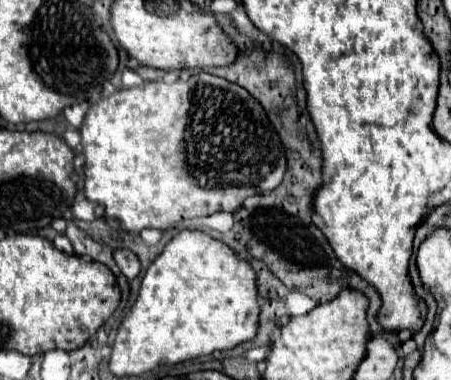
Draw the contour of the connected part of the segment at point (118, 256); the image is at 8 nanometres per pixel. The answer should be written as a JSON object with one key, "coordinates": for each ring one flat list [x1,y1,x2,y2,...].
{"coordinates":[[115,249,115,251,113,251,113,259,115,259,117,267,121,269,121,273,123,273,129,281,139,275,141,267,139,267,139,259,137,259,137,255,135,255,133,251,129,251,129,249]]}

